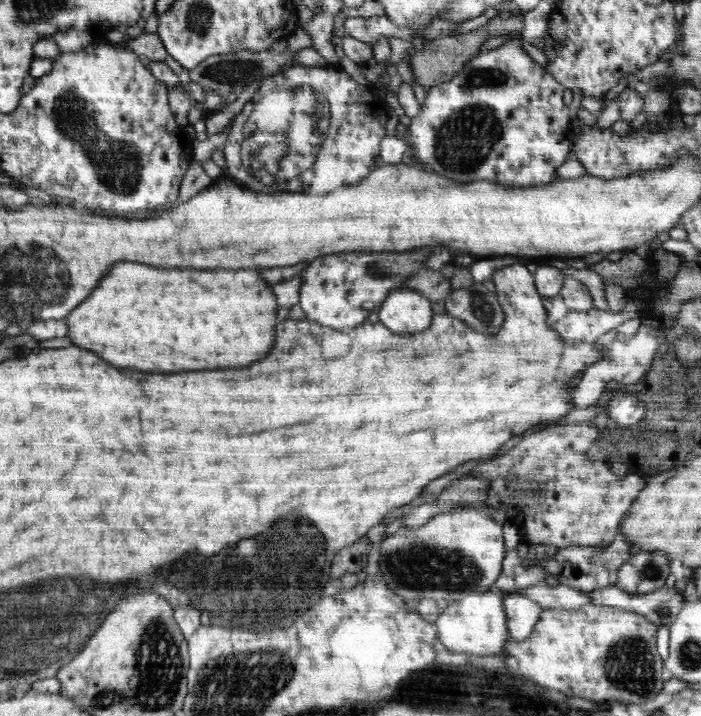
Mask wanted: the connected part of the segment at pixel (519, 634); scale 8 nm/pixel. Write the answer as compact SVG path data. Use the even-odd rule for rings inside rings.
M522 592L508 593L503 598L510 638L521 641L532 634L543 607L524 596Z

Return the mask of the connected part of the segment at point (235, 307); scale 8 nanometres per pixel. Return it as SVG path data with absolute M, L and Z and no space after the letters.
M120 262L94 290L84 304L66 316L67 337L118 368L130 366L148 372L236 370L266 358L266 352L274 344L278 302L276 295L254 272L160 270L156 266Z

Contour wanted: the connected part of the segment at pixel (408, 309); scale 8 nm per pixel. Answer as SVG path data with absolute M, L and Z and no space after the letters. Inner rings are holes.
M410 288L390 290L378 309L379 321L394 334L424 332L432 324L432 302Z

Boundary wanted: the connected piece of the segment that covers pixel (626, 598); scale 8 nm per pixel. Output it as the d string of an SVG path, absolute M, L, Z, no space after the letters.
M617 585L589 592L589 604L637 612L657 625L671 625L682 608L682 593L666 586L648 594L632 594Z

